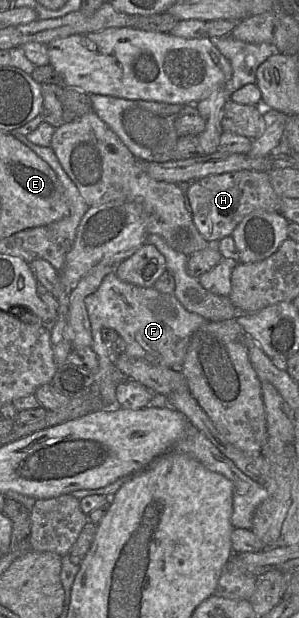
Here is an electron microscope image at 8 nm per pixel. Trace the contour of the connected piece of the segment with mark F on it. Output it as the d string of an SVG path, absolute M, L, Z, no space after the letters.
M113 271L103 278L96 291L88 295L84 302L91 325L91 349L99 363L94 372L98 391L104 380L113 379L117 386L128 378L113 363L110 343L102 339L103 329L113 329L124 339L127 355L181 371L192 335L207 322L202 316L186 310L174 294L160 293L153 286L145 288L124 282Z

